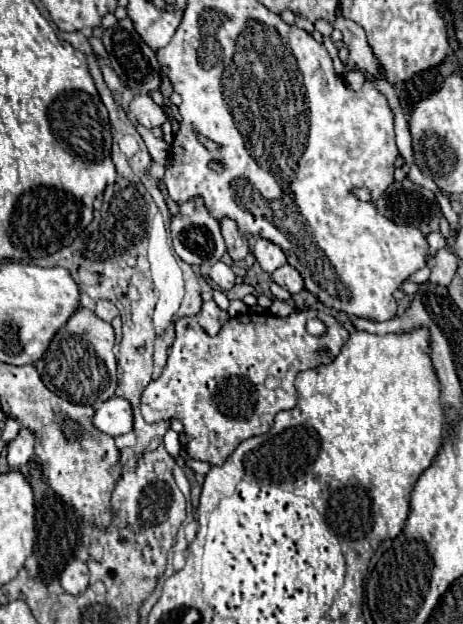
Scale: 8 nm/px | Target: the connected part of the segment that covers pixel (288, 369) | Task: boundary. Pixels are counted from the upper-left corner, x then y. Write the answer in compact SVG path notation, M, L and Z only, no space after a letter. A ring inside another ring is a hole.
M315 309L293 313L289 317L273 317L269 313L249 311L229 319L215 337L203 331L203 327L197 323L197 317L177 319L175 343L169 349L165 371L159 379L151 381L141 395L143 419L147 423L163 419L181 421L189 439L189 457L207 461L209 465L223 465L241 441L267 433L273 427L273 419L279 411L293 409L297 405L297 391L293 385L297 373L305 369L315 369L323 363L331 363L347 337L349 331L333 315ZM313 317L327 323L329 331L325 337L311 337L305 331L307 319Z

